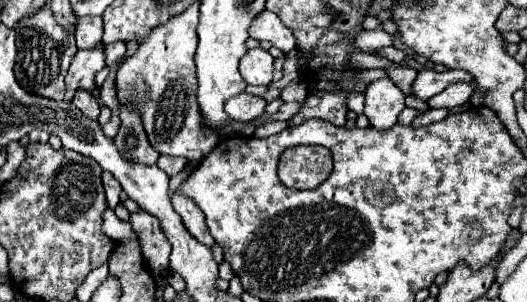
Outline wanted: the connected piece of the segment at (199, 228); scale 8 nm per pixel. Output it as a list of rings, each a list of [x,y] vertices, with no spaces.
[[[174,191],[172,193],[172,205],[174,205],[174,211],[182,217],[184,221],[184,227],[190,231],[190,235],[194,235],[200,243],[212,247],[214,245],[214,239],[206,227],[206,221],[204,221],[204,215],[200,211],[200,207],[186,195],[180,195],[180,191]]]

